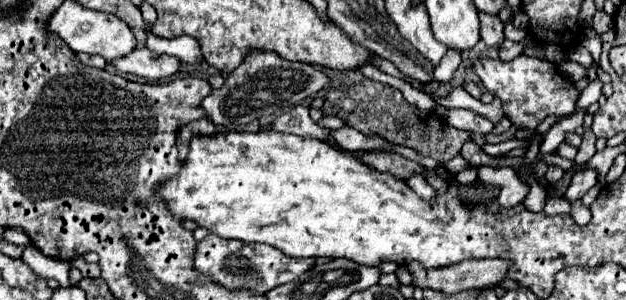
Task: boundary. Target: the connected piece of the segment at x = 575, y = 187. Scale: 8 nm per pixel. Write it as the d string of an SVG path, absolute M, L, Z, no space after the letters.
M587 168L587 170L579 170L573 178L571 178L571 184L567 188L567 194L565 194L565 200L567 202L573 202L577 198L583 198L583 194L593 188L597 184L597 172Z

